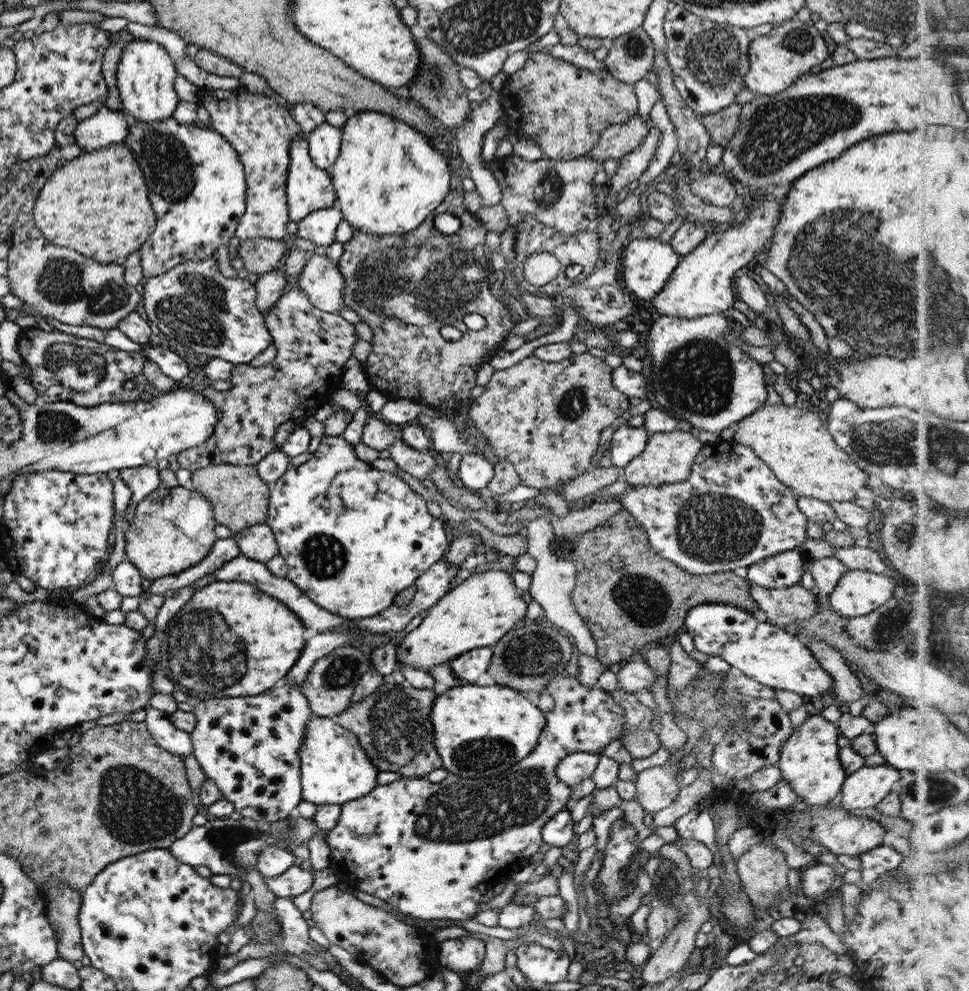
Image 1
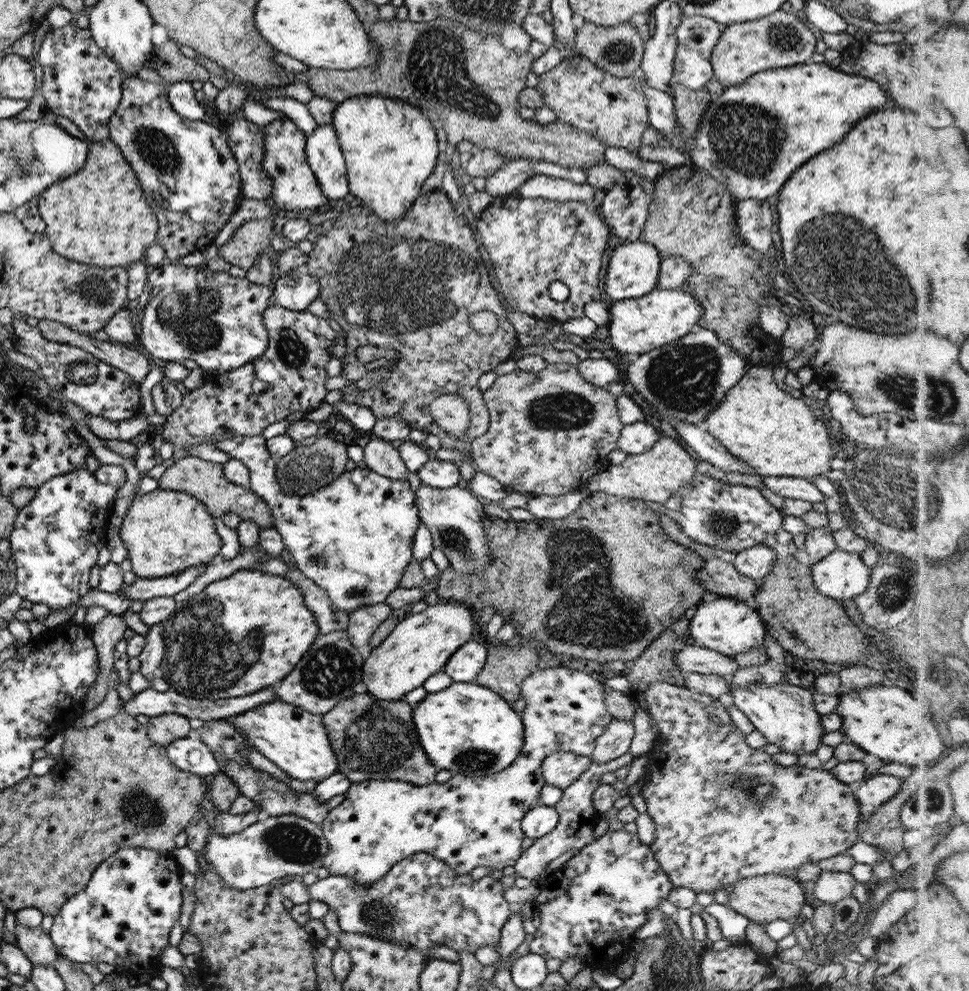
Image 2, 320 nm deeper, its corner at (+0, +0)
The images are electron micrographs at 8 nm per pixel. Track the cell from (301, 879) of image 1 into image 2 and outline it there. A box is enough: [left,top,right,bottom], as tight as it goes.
[306,852,511,962]

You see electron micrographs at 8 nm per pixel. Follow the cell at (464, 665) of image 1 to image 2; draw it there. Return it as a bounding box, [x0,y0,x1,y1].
[442,640,487,683]

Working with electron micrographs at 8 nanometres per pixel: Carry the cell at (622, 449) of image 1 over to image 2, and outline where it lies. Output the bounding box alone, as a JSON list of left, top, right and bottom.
[616,420,659,455]

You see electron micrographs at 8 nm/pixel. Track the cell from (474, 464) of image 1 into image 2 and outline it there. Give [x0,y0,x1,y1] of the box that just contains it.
[414,457,462,488]

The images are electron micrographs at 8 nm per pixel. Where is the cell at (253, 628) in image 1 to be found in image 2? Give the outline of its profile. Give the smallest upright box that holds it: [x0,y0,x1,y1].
[158,569,318,700]

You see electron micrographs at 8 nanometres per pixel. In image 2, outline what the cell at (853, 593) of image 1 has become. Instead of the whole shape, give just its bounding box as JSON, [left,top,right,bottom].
[810,548,870,603]

